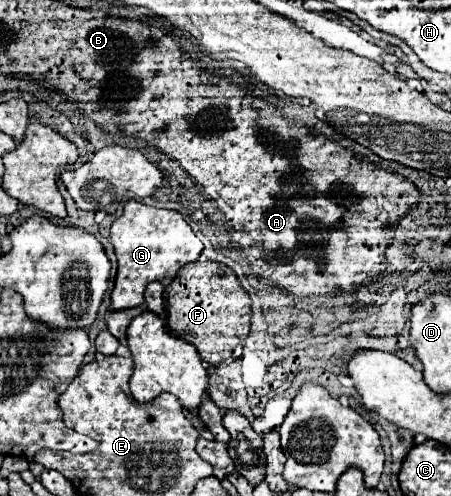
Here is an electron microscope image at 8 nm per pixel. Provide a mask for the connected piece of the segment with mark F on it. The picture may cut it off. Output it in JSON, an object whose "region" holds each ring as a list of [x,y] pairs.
{"region":[[[209,260],[185,264],[177,272],[177,278],[165,288],[165,294],[169,328],[191,342],[207,364],[217,366],[225,362],[251,330],[251,296],[245,292],[235,272],[225,264]]]}

